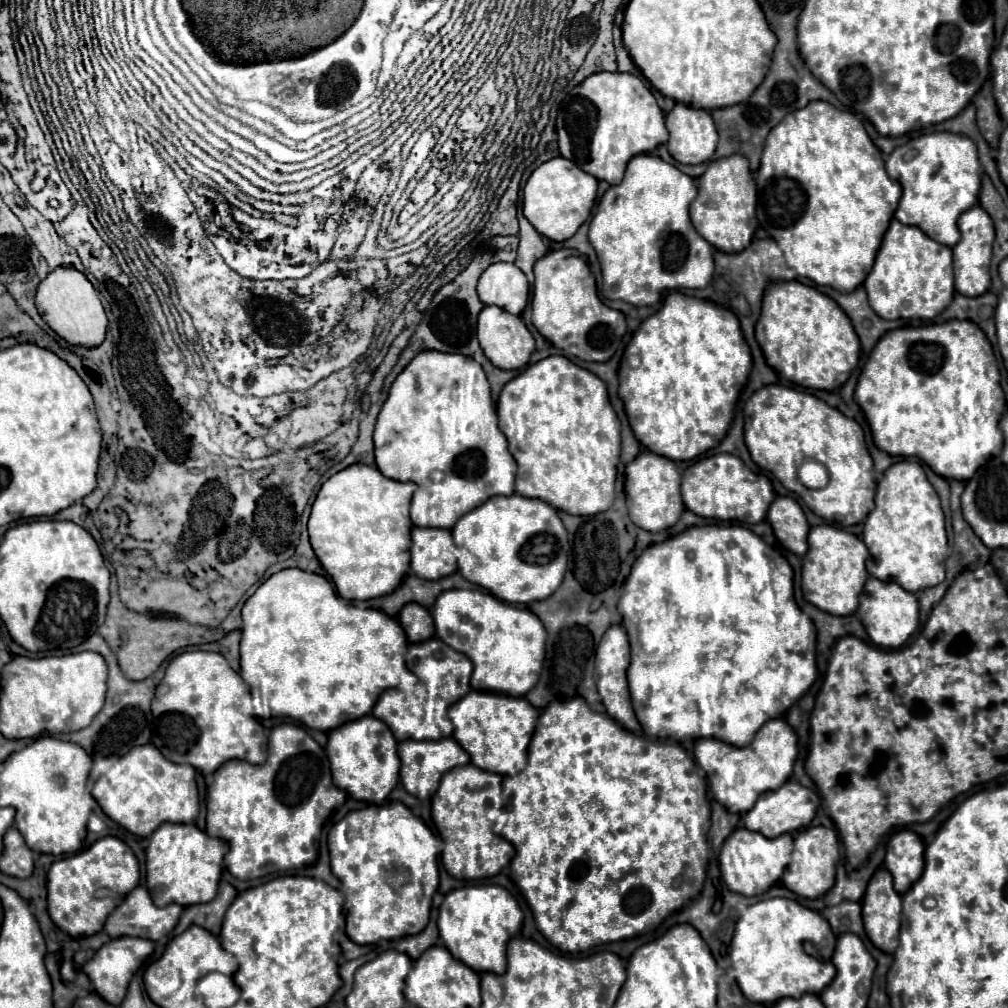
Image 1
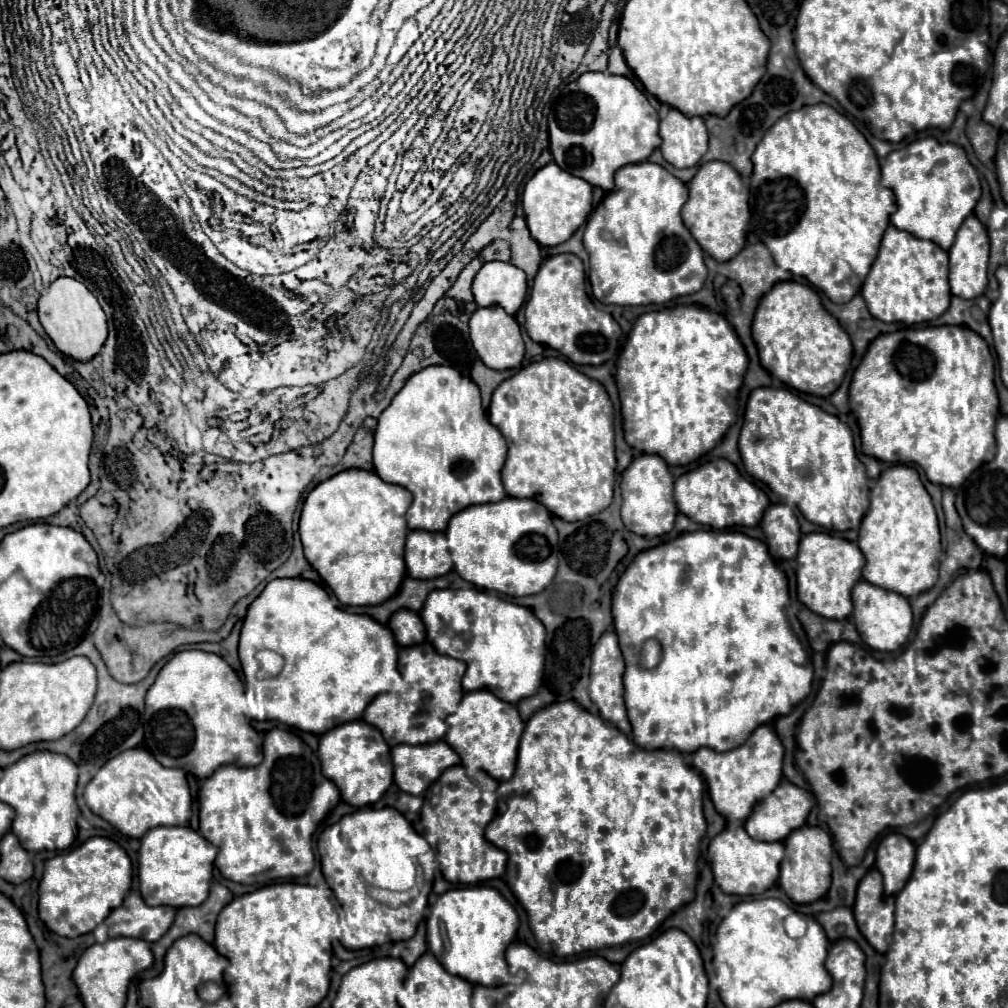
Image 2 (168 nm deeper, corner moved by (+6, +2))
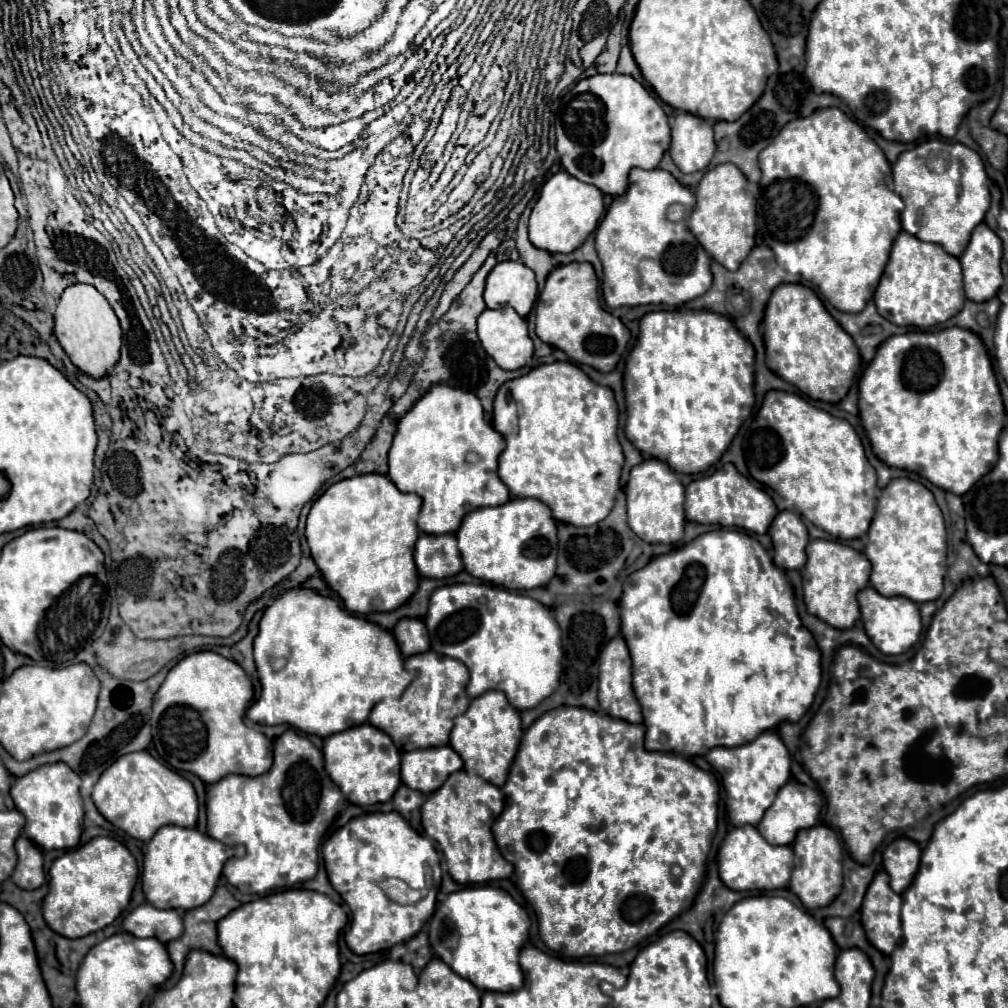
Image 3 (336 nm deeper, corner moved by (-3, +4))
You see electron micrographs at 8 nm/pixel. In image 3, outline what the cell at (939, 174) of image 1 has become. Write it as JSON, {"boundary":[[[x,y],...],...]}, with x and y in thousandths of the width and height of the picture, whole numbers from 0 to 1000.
{"boundary":[[[923,138],[919,142],[909,144],[903,150],[897,150],[891,160],[885,164],[885,178],[887,178],[887,191],[895,195],[899,207],[895,209],[895,227],[913,239],[929,241],[938,251],[952,255],[962,239],[962,231],[966,223],[976,219],[976,213],[982,205],[982,189],[980,189],[980,174],[976,170],[976,162],[972,154],[954,144],[954,142],[937,142],[931,138]]]}

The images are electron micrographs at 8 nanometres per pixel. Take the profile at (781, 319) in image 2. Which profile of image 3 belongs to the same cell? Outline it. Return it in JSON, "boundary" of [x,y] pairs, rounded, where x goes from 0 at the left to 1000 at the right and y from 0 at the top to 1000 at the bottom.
{"boundary":[[[774,283],[768,287],[758,313],[758,342],[760,342],[760,362],[774,372],[778,378],[792,384],[798,392],[808,398],[831,400],[839,394],[845,384],[847,372],[853,366],[853,350],[845,334],[825,316],[812,293],[798,283]]]}

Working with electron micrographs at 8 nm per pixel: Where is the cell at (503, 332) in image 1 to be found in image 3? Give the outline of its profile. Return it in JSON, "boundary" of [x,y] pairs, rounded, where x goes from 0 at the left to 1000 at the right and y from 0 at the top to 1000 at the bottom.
{"boundary":[[[482,307],[474,314],[474,334],[480,348],[498,366],[516,366],[530,352],[522,318],[508,307]]]}

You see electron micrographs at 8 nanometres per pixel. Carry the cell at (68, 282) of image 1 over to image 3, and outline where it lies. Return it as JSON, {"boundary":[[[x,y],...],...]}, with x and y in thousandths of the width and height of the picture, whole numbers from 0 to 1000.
{"boundary":[[[81,281],[69,283],[58,299],[54,318],[56,318],[54,328],[62,346],[81,370],[99,376],[107,372],[107,368],[117,360],[121,326],[105,295],[97,291],[91,283],[81,283]]]}

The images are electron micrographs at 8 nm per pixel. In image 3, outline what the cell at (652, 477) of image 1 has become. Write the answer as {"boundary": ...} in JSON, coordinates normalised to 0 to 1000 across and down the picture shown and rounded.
{"boundary":[[[639,455],[627,463],[619,485],[623,497],[623,521],[641,539],[671,539],[679,533],[679,483],[673,471],[653,455]]]}

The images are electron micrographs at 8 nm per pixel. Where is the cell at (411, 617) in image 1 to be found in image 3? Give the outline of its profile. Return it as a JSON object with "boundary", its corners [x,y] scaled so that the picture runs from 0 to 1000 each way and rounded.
{"boundary":[[[403,612],[403,614],[395,616],[395,620],[389,624],[389,630],[401,652],[421,648],[427,644],[427,634],[423,632],[423,622],[421,622],[419,614]]]}

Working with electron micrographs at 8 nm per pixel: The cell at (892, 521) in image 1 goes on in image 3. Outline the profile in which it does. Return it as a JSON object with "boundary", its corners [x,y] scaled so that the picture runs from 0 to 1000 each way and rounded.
{"boundary":[[[901,473],[885,475],[875,487],[863,519],[857,545],[865,559],[863,578],[877,592],[899,592],[907,598],[927,596],[935,590],[938,568],[938,521],[927,491]]]}

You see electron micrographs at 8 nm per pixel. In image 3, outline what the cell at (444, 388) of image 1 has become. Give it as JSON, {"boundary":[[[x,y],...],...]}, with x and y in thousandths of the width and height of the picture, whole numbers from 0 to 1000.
{"boundary":[[[431,382],[431,386],[427,386],[415,400],[411,400],[411,404],[399,414],[399,418],[395,420],[395,430],[391,432],[391,438],[389,438],[389,443],[387,443],[387,449],[385,449],[385,461],[387,461],[387,467],[385,467],[385,473],[391,477],[391,481],[401,487],[401,489],[413,489],[419,493],[419,505],[417,505],[417,513],[415,513],[415,525],[419,529],[425,529],[425,531],[442,531],[442,529],[452,529],[460,511],[474,505],[474,503],[484,503],[484,501],[500,501],[504,495],[506,495],[506,489],[502,485],[502,481],[496,477],[492,465],[494,465],[494,453],[498,449],[498,434],[494,434],[494,430],[490,430],[490,424],[486,420],[480,418],[480,406],[478,406],[478,400],[474,398],[474,394],[470,394],[470,390],[458,390],[458,386],[446,386],[442,382]]]}

